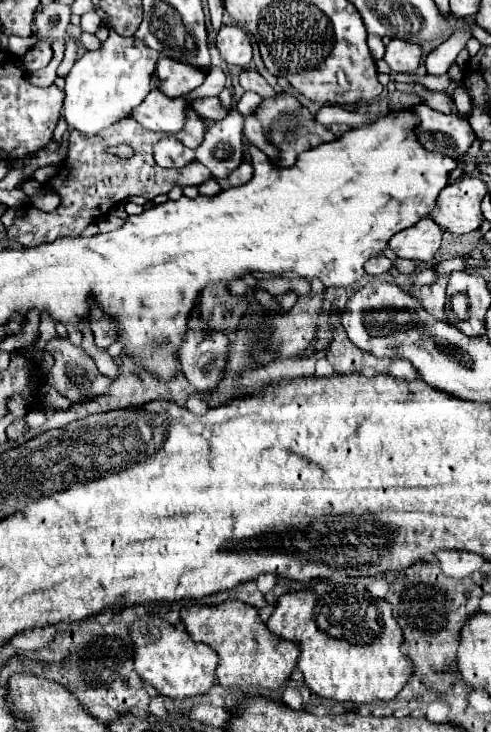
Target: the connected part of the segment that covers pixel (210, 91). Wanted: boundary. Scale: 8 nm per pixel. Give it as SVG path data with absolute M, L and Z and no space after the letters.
M212 67L210 75L206 75L204 83L200 87L196 87L196 91L192 91L190 95L186 95L186 101L192 103L198 97L210 97L210 95L218 95L224 89L226 83L226 75L222 71L222 67Z

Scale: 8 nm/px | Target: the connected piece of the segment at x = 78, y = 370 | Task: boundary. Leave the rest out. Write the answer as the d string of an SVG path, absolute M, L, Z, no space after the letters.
M56 335L54 339L50 339L50 341L46 343L44 351L46 351L46 353L52 353L52 357L54 357L54 367L48 371L46 383L48 383L50 387L54 387L58 393L62 393L64 397L68 397L72 403L78 403L78 401L82 401L82 399L92 399L92 397L104 395L104 393L110 389L112 379L108 379L106 375L102 375L102 373L96 369L92 357L86 355L86 353L82 351L82 347L76 347L76 345L72 345L68 339Z

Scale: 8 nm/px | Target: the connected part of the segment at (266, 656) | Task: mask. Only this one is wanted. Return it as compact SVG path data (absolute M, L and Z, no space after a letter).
M225 601L218 605L192 605L183 607L180 611L182 623L186 627L186 631L194 641L202 641L208 647L212 647L218 657L220 657L220 665L216 671L218 683L224 687L246 687L246 685L256 685L256 687L266 687L270 691L280 689L288 679L292 669L298 663L298 655L300 655L300 647L294 645L292 641L286 641L278 635L272 635L268 631L268 627L264 625L264 621L258 615L258 609L242 603L242 601Z

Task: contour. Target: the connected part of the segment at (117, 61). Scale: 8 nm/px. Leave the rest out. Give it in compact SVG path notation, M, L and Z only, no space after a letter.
M110 31L108 39L96 51L86 51L66 77L66 99L62 115L68 125L76 127L84 135L96 135L104 127L128 117L136 105L152 89L152 75L160 53L144 45L136 37L122 37Z

